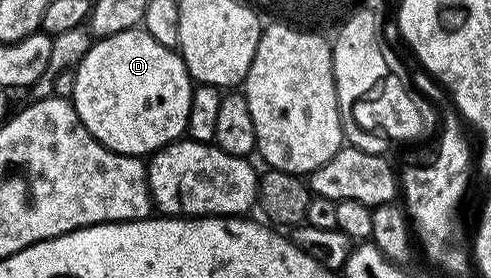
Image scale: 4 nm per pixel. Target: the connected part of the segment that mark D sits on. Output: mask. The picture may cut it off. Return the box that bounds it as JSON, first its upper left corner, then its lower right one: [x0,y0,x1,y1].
[70,30,193,156]

